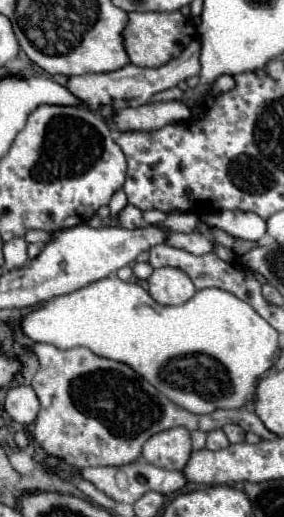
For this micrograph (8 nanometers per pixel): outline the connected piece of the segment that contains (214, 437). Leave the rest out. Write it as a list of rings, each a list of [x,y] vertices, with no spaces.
[[[217,429],[217,431],[209,431],[207,433],[207,445],[205,445],[207,449],[225,449],[225,447],[229,447],[229,441],[227,441],[227,437],[225,437],[225,433],[221,431],[221,429]]]

